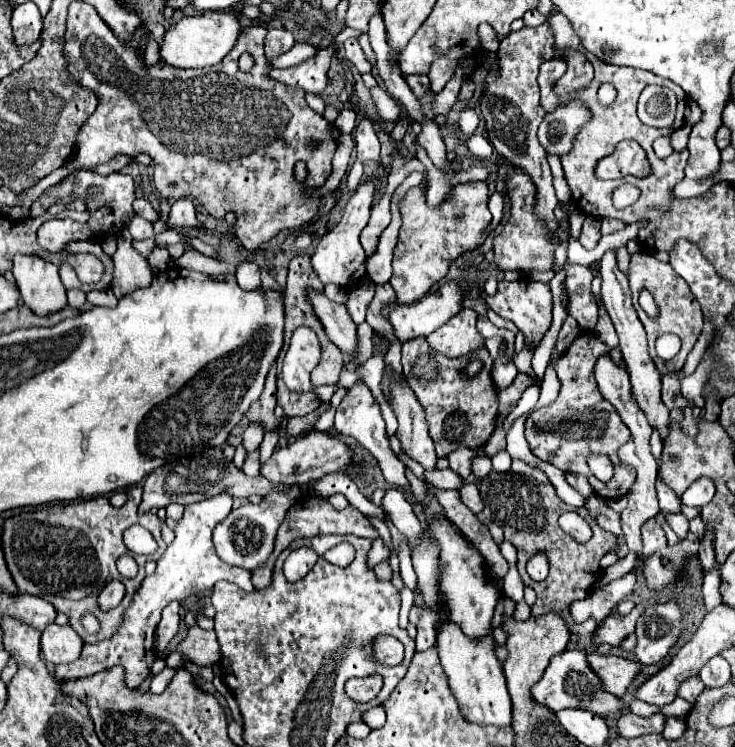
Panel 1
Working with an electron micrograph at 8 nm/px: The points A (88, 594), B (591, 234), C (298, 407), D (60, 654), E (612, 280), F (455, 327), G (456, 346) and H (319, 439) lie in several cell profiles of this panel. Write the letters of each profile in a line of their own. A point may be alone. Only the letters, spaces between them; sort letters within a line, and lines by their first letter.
A
B
C
D
E
F G
H

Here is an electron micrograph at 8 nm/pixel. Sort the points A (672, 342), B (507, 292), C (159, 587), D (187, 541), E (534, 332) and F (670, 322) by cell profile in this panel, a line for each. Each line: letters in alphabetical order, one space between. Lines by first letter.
A
B E
C D
F

